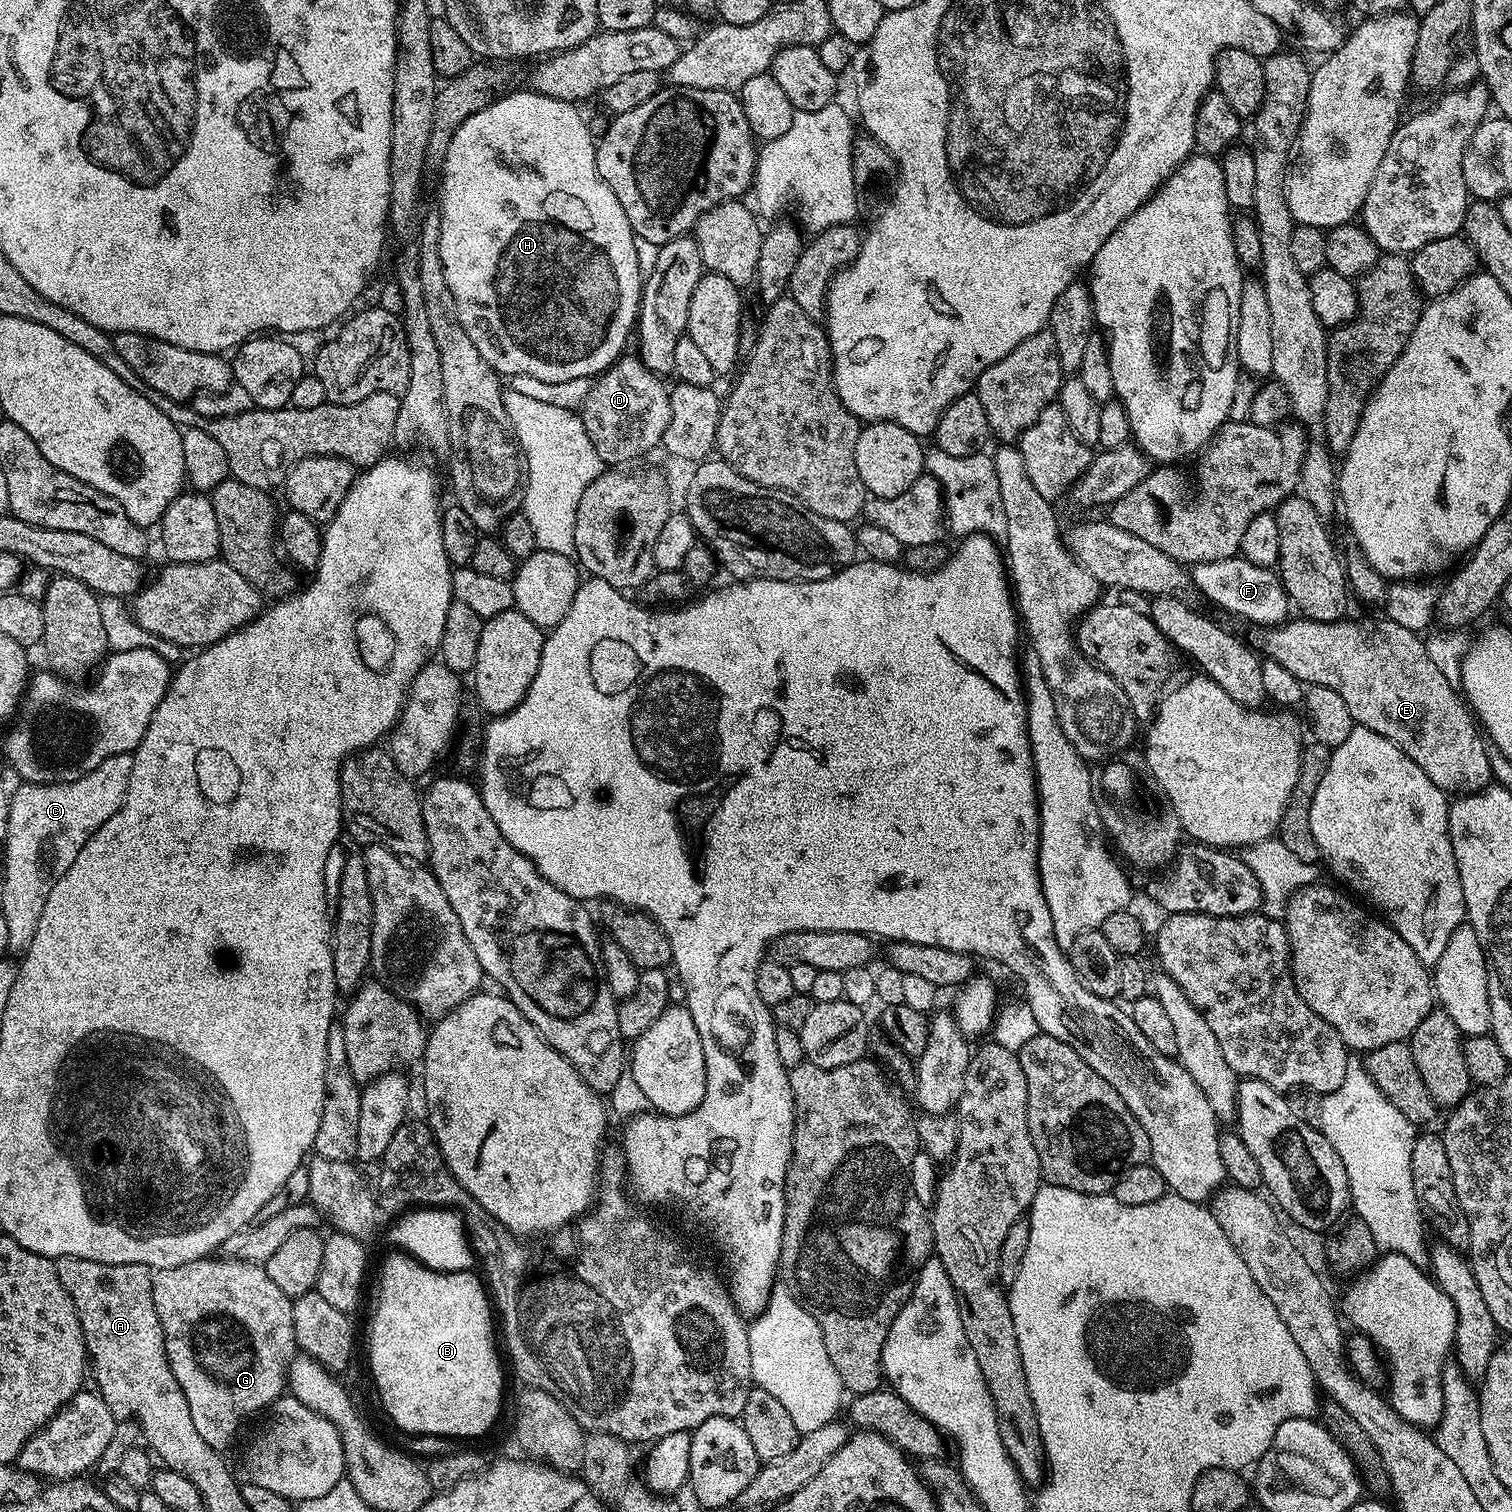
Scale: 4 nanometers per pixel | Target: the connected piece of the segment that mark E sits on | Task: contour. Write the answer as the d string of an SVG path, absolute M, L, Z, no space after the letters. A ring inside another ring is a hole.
M1294 618L1289 619L1279 627L1261 627L1259 631L1256 632L1258 633L1256 636L1257 641L1255 640L1259 651L1263 653L1267 659L1280 663L1294 678L1300 680L1305 685L1329 687L1330 690L1336 691L1339 697L1346 702L1347 709L1350 710L1350 714L1359 727L1374 730L1374 734L1382 734L1382 738L1394 742L1394 746L1398 746L1398 750L1402 750L1413 762L1418 766L1422 766L1426 778L1430 778L1430 782L1434 782L1434 786L1438 786L1446 794L1478 792L1480 789L1486 788L1489 784L1493 783L1492 757L1490 755L1489 745L1482 735L1481 725L1478 723L1475 715L1469 710L1464 698L1458 691L1457 685L1448 682L1445 675L1442 674L1442 671L1438 670L1438 666L1434 666L1434 663L1432 663L1427 656L1425 641L1421 639L1417 633L1411 632L1403 626L1398 626L1397 622L1387 618L1380 618L1380 620L1351 620L1351 618L1345 618L1343 620L1335 620L1333 624L1330 622L1318 622L1317 620L1307 618L1299 619L1300 620L1294 620Z

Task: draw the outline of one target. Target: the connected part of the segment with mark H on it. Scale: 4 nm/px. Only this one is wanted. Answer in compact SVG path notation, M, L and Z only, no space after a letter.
M509 91L493 99L482 110L470 114L458 126L450 138L450 150L446 150L444 167L440 180L440 237L438 254L442 258L442 270L446 270L446 286L454 294L454 306L462 330L470 334L470 342L478 346L478 354L490 362L490 366L501 377L511 378L516 375L530 375L546 383L567 382L570 379L595 378L605 372L620 359L625 351L624 343L628 335L633 335L636 317L640 314L640 293L642 291L642 272L640 276L640 256L636 253L638 237L633 232L626 218L626 210L614 198L614 190L598 174L596 165L596 145L589 125L580 117L575 103L567 100L555 100L541 92Z

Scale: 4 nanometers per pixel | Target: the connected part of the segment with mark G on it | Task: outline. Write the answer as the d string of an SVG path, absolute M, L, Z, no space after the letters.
M205 1258L186 1262L182 1266L173 1268L157 1268L152 1277L154 1290L154 1310L162 1322L162 1334L166 1346L166 1358L170 1362L170 1370L174 1370L174 1378L178 1378L178 1386L182 1386L182 1394L186 1396L186 1406L190 1406L190 1418L194 1421L194 1430L204 1439L211 1448L225 1450L232 1444L240 1423L247 1416L255 1412L271 1409L281 1396L285 1395L288 1382L288 1367L298 1355L296 1339L294 1338L294 1314L292 1313L293 1297L287 1296L278 1285L274 1283L270 1274L259 1264L252 1264L249 1260L229 1260L227 1258Z

